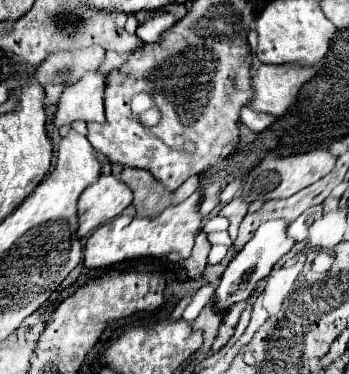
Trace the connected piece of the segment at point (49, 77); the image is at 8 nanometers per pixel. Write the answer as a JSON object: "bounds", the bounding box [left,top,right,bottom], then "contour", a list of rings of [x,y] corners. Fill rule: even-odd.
{"bounds":[31,46,105,106],"contour":[[[99,46],[49,54],[31,74],[45,90],[45,106],[55,104],[67,86],[75,84],[85,72],[95,70],[101,64],[103,54],[105,50]]]}

